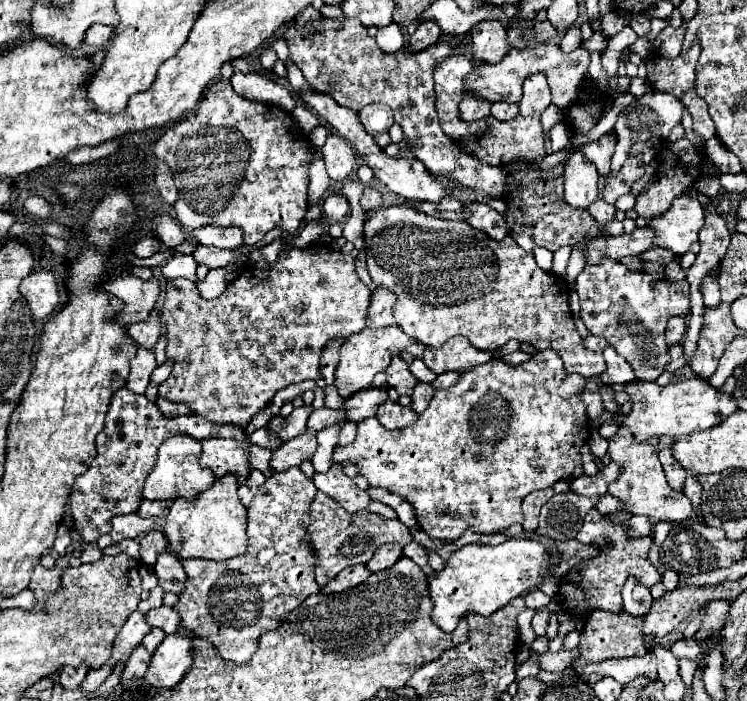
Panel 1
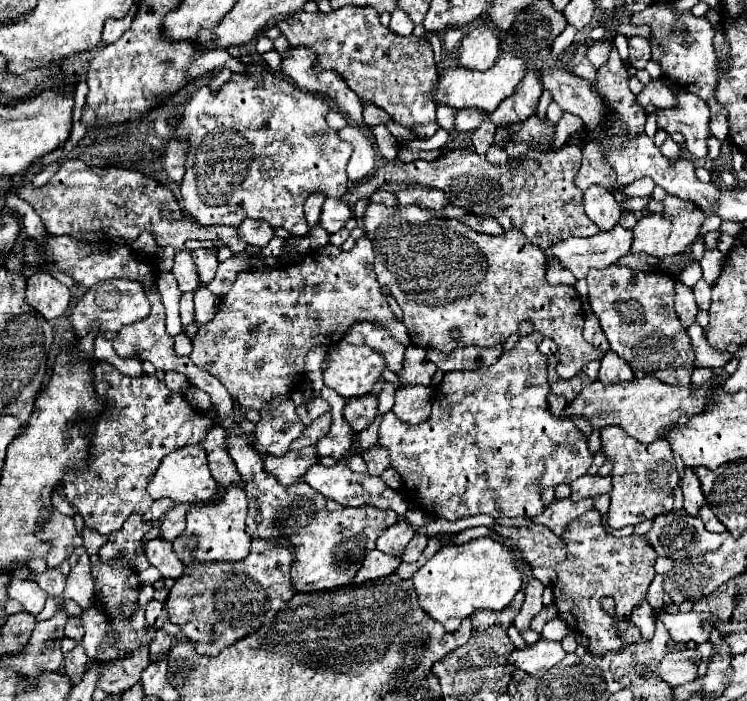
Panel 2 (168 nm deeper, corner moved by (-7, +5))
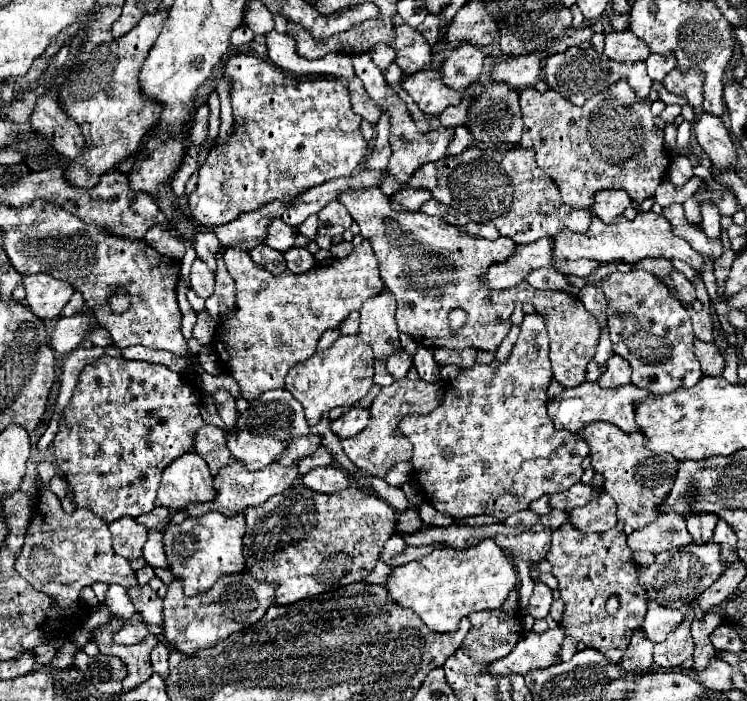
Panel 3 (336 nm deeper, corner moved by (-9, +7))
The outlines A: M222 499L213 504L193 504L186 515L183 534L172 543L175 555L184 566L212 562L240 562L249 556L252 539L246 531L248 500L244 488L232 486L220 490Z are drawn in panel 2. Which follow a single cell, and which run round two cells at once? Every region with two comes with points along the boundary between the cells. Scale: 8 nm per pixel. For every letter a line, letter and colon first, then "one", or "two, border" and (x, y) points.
A: one

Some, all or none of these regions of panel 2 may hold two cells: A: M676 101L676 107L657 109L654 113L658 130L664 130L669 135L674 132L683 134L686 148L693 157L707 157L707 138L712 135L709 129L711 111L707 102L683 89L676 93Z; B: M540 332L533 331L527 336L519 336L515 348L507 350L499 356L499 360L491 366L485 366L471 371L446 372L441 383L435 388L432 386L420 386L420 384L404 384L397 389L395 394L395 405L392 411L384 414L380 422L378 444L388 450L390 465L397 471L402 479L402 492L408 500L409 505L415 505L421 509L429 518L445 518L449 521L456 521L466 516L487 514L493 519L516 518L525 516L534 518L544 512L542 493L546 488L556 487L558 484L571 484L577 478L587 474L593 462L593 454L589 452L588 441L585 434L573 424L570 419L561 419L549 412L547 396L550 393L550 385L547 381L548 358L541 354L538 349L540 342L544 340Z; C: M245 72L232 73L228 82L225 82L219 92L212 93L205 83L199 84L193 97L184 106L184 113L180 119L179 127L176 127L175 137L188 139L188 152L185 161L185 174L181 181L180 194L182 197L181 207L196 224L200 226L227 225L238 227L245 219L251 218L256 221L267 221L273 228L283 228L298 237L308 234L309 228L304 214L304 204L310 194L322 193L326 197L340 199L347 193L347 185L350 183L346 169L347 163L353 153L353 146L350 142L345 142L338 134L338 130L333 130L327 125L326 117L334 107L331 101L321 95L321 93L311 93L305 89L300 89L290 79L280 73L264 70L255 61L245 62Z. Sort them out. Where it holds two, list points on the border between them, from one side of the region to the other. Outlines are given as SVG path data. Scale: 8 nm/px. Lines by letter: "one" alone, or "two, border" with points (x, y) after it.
A: one
B: two, border (435, 388), (430, 413), (426, 419), (419, 423), (403, 421), (392, 410)
C: one

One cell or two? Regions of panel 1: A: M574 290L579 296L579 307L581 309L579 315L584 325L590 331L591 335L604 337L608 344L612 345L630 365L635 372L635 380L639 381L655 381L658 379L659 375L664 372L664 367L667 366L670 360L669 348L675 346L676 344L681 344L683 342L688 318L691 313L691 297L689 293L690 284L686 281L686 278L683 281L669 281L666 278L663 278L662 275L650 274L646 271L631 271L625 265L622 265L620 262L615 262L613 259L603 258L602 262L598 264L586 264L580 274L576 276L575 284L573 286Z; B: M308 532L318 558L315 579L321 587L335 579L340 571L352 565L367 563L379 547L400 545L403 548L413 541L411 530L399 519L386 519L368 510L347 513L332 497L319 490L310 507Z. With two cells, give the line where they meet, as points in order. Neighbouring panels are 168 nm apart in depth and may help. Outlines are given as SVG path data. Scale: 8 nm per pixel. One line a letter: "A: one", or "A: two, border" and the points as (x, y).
A: two, border (687, 321), (678, 316), (671, 317), (667, 321), (664, 339), (668, 348)
B: one

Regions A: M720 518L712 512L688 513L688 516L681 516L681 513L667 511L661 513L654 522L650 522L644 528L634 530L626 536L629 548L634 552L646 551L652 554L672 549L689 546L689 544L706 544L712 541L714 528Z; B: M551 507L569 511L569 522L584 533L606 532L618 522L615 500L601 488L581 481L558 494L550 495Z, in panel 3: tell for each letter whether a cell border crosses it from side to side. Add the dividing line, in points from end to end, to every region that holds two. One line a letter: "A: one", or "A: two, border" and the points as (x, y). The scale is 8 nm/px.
A: two, border (684, 517), (686, 530), (694, 542)
B: two, border (602, 491), (594, 499), (583, 505), (573, 507), (569, 511)

